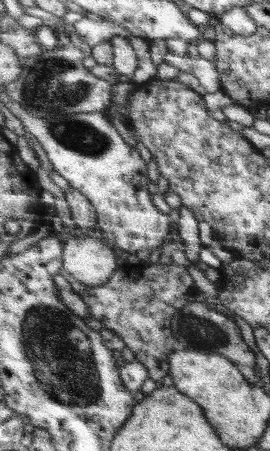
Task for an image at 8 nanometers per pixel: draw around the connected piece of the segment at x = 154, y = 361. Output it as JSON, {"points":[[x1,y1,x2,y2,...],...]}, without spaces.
{"points":[[151,262,129,263,119,267,110,278,110,281,104,285,84,285,86,287,85,292,80,294,89,309,91,309,91,315,100,320,104,327,117,331,124,338,126,345,134,351,135,357,148,366,150,379,160,384,162,379,166,379,168,375,171,375,170,356,181,348,179,339,172,329,173,317,200,294,198,288,196,288,196,281,188,272,187,267,178,265,175,262,164,265]]}

